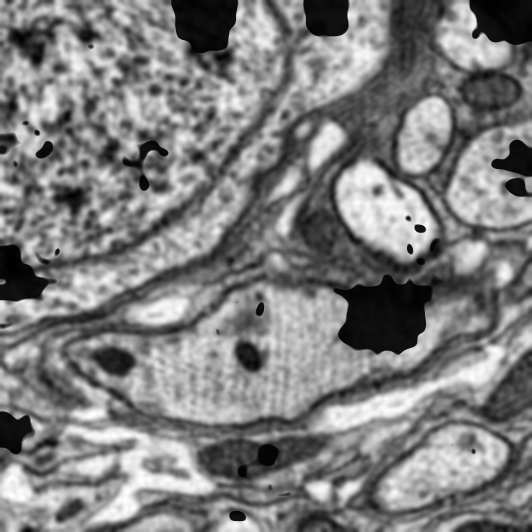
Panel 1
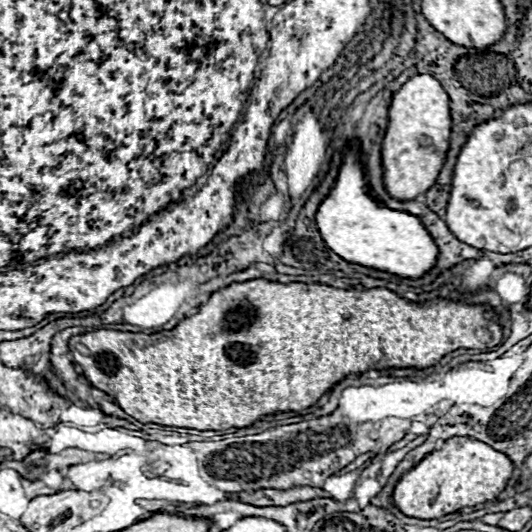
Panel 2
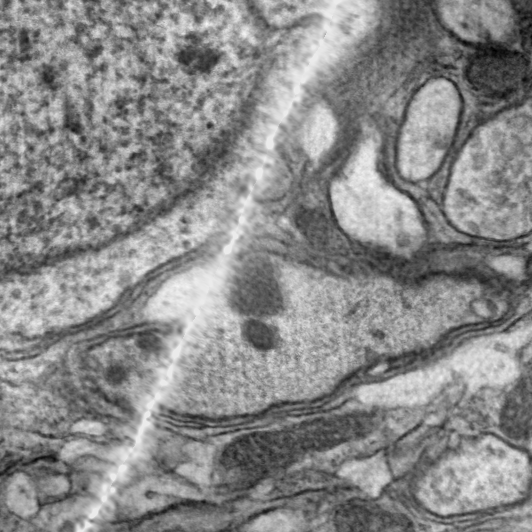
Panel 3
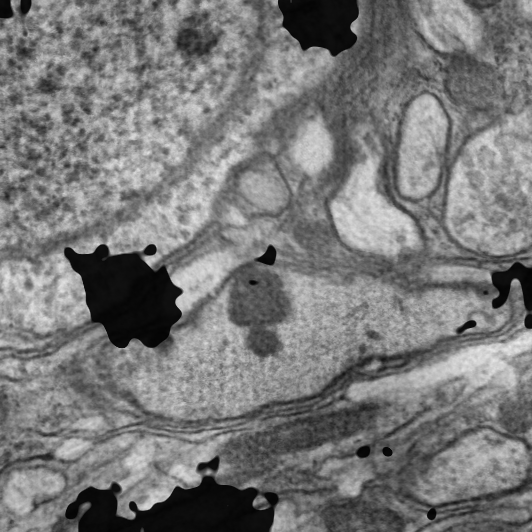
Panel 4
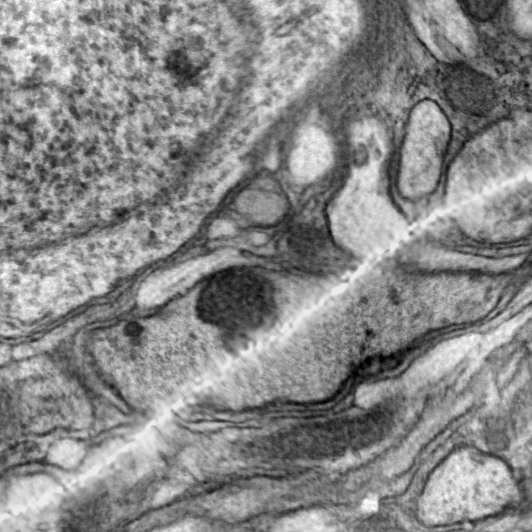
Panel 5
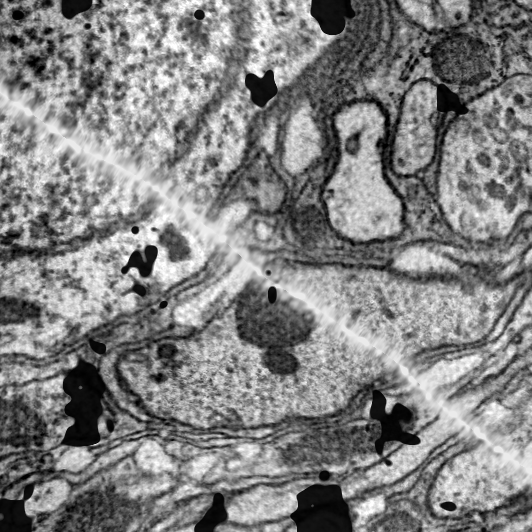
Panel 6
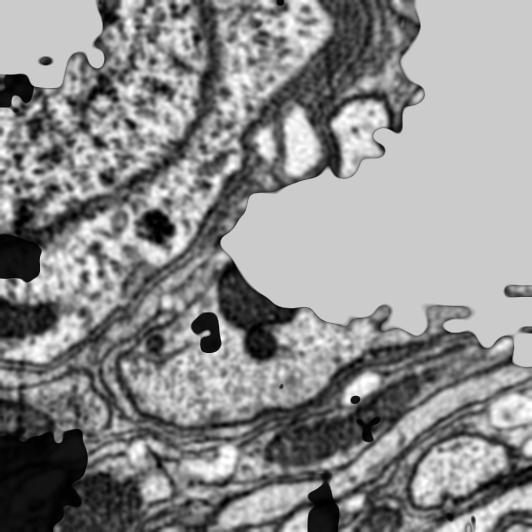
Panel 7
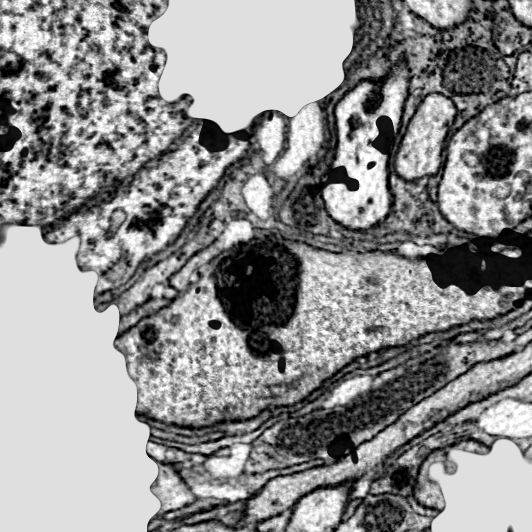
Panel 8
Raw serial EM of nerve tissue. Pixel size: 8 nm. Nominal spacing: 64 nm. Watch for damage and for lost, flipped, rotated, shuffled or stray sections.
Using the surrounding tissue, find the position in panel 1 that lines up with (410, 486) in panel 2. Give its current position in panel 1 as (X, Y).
(397, 480)

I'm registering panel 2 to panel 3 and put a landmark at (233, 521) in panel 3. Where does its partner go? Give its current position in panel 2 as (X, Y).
(223, 522)

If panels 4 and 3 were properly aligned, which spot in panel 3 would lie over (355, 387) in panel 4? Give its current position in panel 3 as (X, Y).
(365, 389)

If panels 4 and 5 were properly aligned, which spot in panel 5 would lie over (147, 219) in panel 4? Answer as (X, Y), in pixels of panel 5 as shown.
(135, 233)

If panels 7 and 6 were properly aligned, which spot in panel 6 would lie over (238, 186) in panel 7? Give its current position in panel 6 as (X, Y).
(233, 186)

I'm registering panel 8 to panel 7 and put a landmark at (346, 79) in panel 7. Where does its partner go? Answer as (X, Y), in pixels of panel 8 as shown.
(363, 67)

